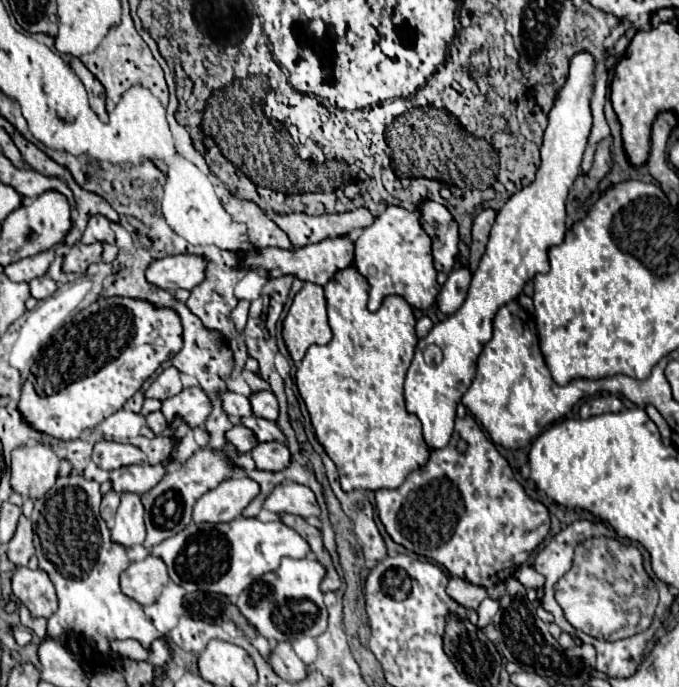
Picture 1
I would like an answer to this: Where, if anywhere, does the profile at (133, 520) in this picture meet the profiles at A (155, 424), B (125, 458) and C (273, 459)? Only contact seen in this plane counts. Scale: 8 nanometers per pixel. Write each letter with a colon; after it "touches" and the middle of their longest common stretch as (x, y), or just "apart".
A: apart
B: apart
C: apart

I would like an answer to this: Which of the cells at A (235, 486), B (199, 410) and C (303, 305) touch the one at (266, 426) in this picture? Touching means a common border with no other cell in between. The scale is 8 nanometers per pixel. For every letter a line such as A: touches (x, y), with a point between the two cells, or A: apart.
A: apart
B: apart
C: apart

